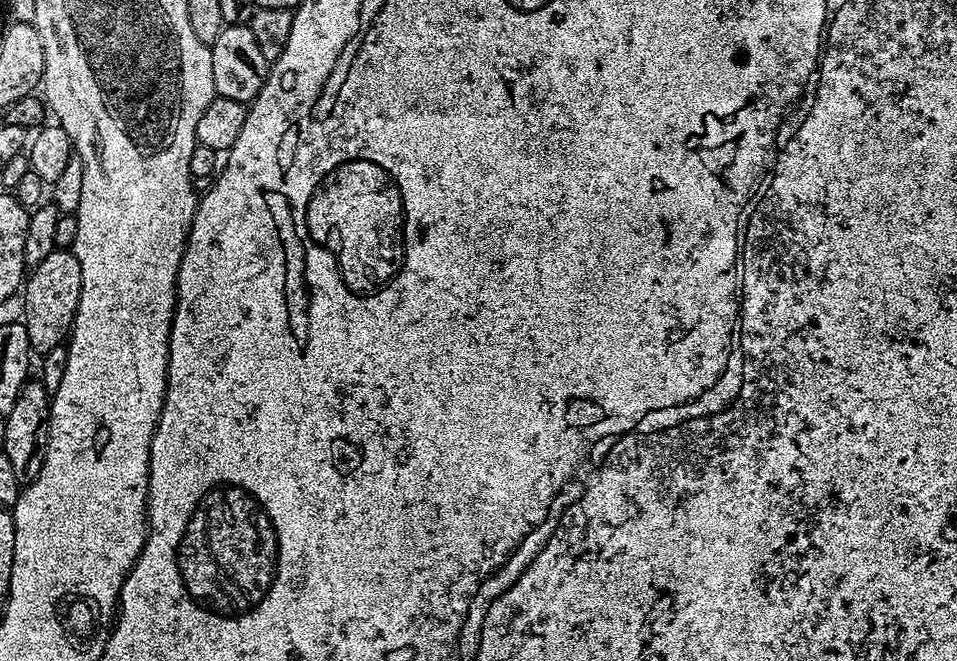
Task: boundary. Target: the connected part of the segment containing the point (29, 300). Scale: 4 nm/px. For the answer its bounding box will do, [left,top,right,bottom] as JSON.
[22,250,82,354]

